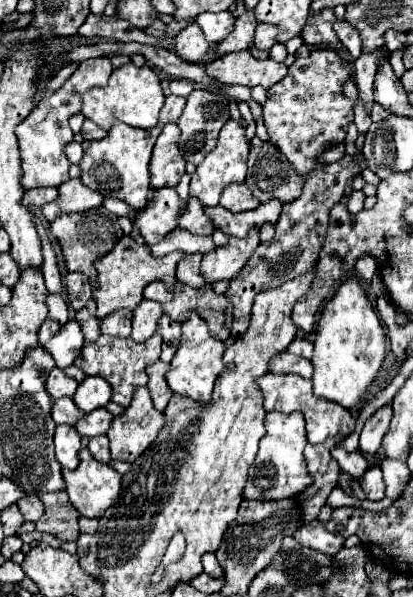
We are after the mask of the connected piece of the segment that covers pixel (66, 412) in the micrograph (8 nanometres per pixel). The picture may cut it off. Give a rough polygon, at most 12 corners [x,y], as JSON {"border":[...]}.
{"border":[[69,397],[57,399],[51,411],[55,423],[75,425],[85,413]]}

